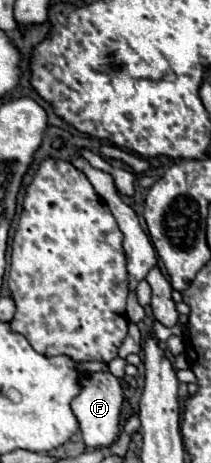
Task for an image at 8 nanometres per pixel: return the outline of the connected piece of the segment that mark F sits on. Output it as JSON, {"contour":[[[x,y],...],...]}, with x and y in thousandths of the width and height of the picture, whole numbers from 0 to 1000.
{"contour":[[[417,803],[379,816],[379,851],[341,864],[341,890],[370,903],[389,946],[417,963],[521,963],[569,933],[569,881],[588,868],[569,825],[521,803]]]}

